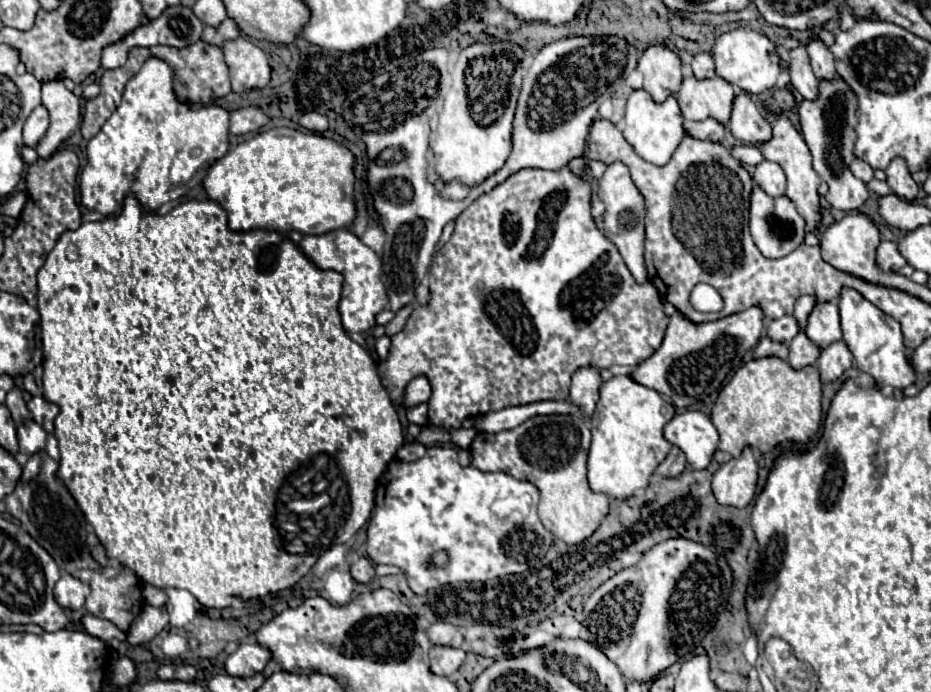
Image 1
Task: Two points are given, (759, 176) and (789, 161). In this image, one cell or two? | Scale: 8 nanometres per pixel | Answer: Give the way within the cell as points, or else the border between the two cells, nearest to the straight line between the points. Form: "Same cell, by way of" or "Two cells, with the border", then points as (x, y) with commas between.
Two cells, with the border (764, 160), (776, 162), (784, 170), (787, 179), (785, 196)

